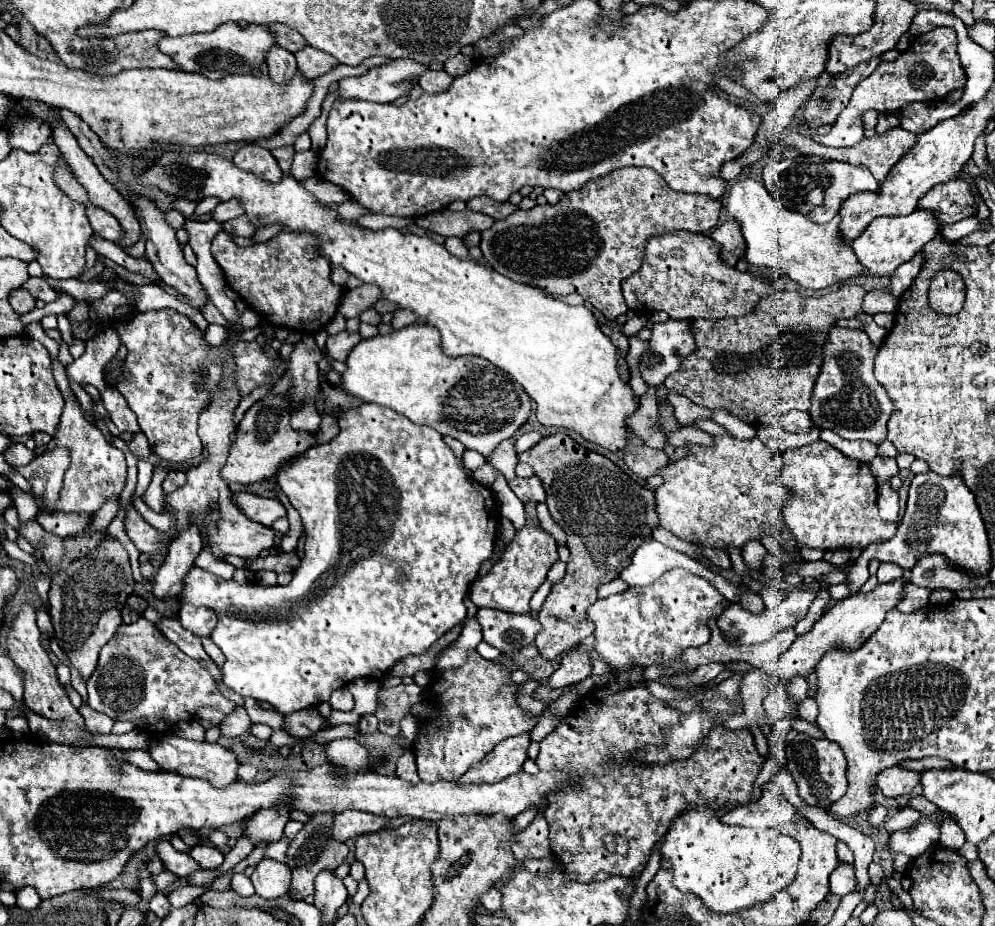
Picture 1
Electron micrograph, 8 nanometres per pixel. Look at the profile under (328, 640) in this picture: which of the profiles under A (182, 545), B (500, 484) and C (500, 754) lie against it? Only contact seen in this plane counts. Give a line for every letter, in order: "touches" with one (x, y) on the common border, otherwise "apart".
A: touches (183, 581)
B: touches (496, 501)
C: apart

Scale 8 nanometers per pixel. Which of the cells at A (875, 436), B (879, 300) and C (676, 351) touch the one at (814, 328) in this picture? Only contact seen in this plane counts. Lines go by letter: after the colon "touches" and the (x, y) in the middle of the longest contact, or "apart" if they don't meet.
A: touches (820, 367)
B: touches (863, 301)
C: touches (686, 356)

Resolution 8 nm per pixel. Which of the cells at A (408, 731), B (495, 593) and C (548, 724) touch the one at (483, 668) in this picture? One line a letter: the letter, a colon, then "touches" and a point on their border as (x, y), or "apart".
A: touches (417, 733)
B: apart
C: touches (535, 725)

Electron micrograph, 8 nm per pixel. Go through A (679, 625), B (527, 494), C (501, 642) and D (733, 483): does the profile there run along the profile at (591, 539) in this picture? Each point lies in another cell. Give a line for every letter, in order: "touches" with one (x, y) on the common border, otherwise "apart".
A: touches (590, 618)
B: touches (542, 485)
C: touches (539, 629)
D: touches (655, 507)

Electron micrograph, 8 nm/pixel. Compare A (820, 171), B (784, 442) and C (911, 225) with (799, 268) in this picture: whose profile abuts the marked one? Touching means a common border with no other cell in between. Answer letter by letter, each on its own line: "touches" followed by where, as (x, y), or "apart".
A: touches (797, 210)
B: apart
C: touches (857, 259)

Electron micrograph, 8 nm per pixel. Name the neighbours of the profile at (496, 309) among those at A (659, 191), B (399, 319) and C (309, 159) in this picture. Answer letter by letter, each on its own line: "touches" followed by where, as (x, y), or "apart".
A: touches (509, 277)
B: touches (409, 311)
C: touches (295, 177)

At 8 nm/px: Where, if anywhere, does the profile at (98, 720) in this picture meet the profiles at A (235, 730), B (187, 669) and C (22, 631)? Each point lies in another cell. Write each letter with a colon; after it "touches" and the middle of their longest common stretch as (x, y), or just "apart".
A: apart
B: touches (101, 712)
C: touches (82, 717)

